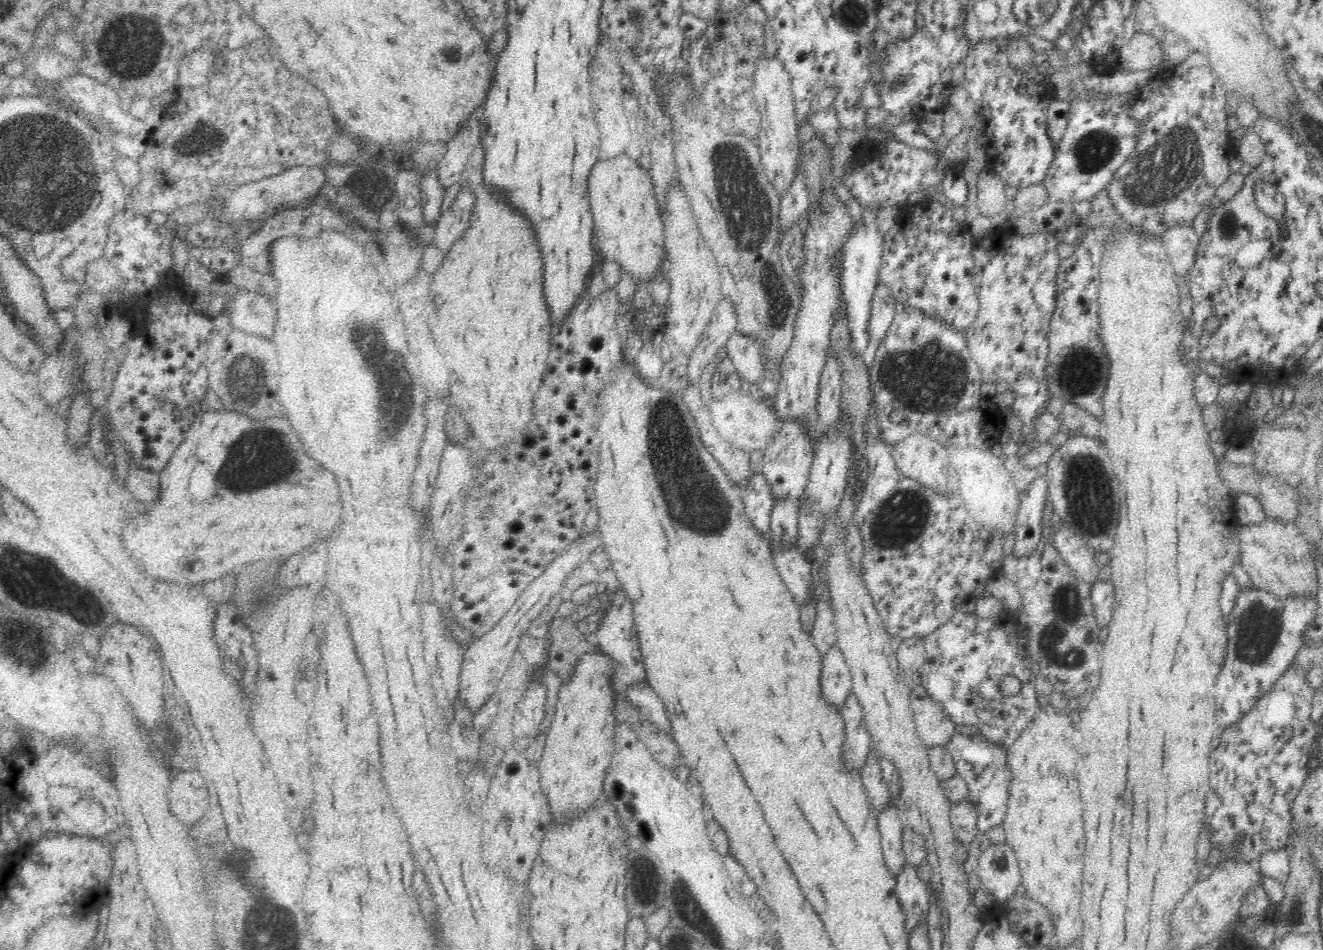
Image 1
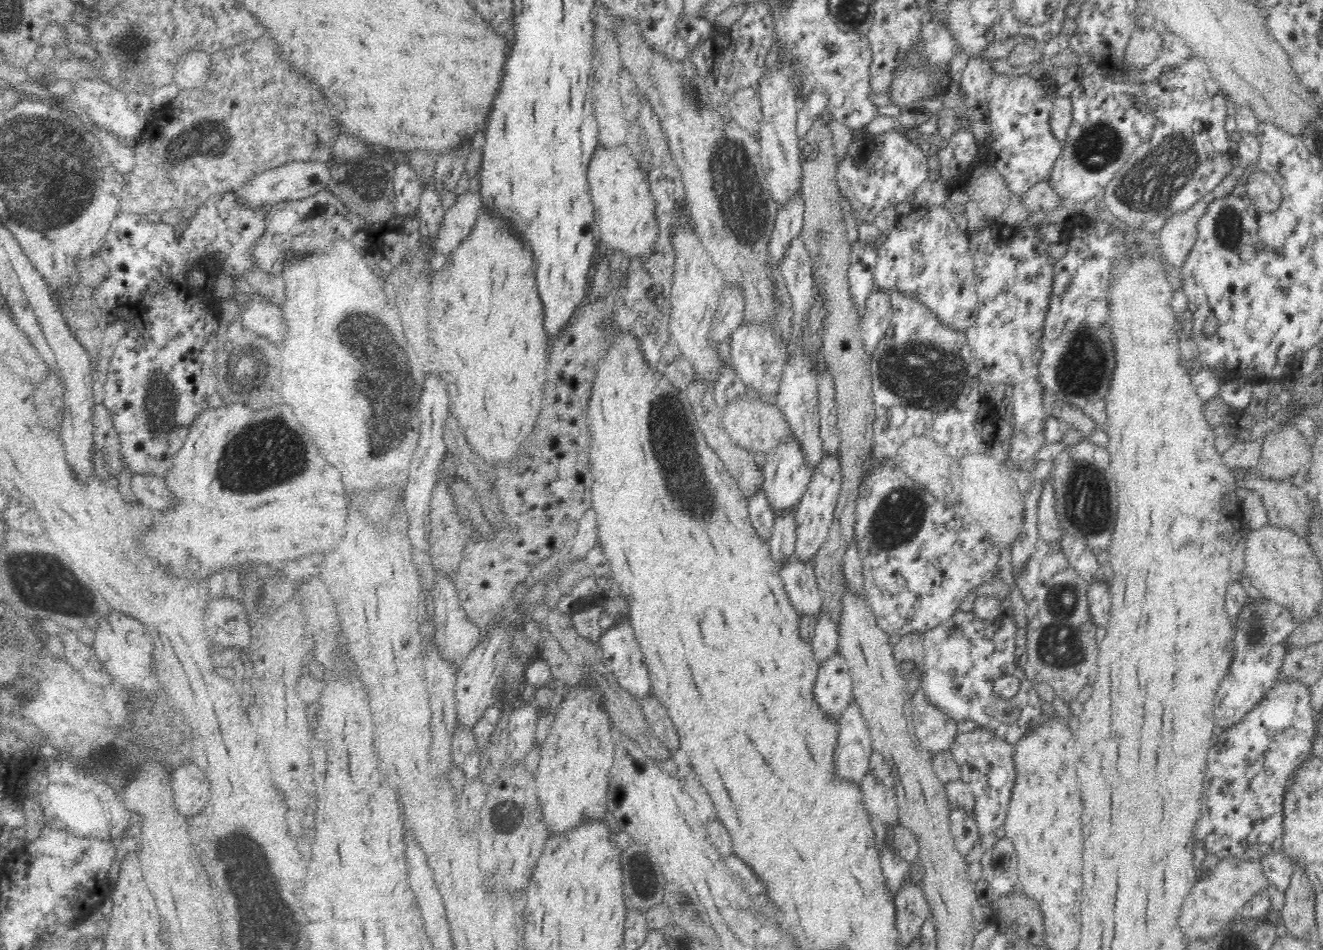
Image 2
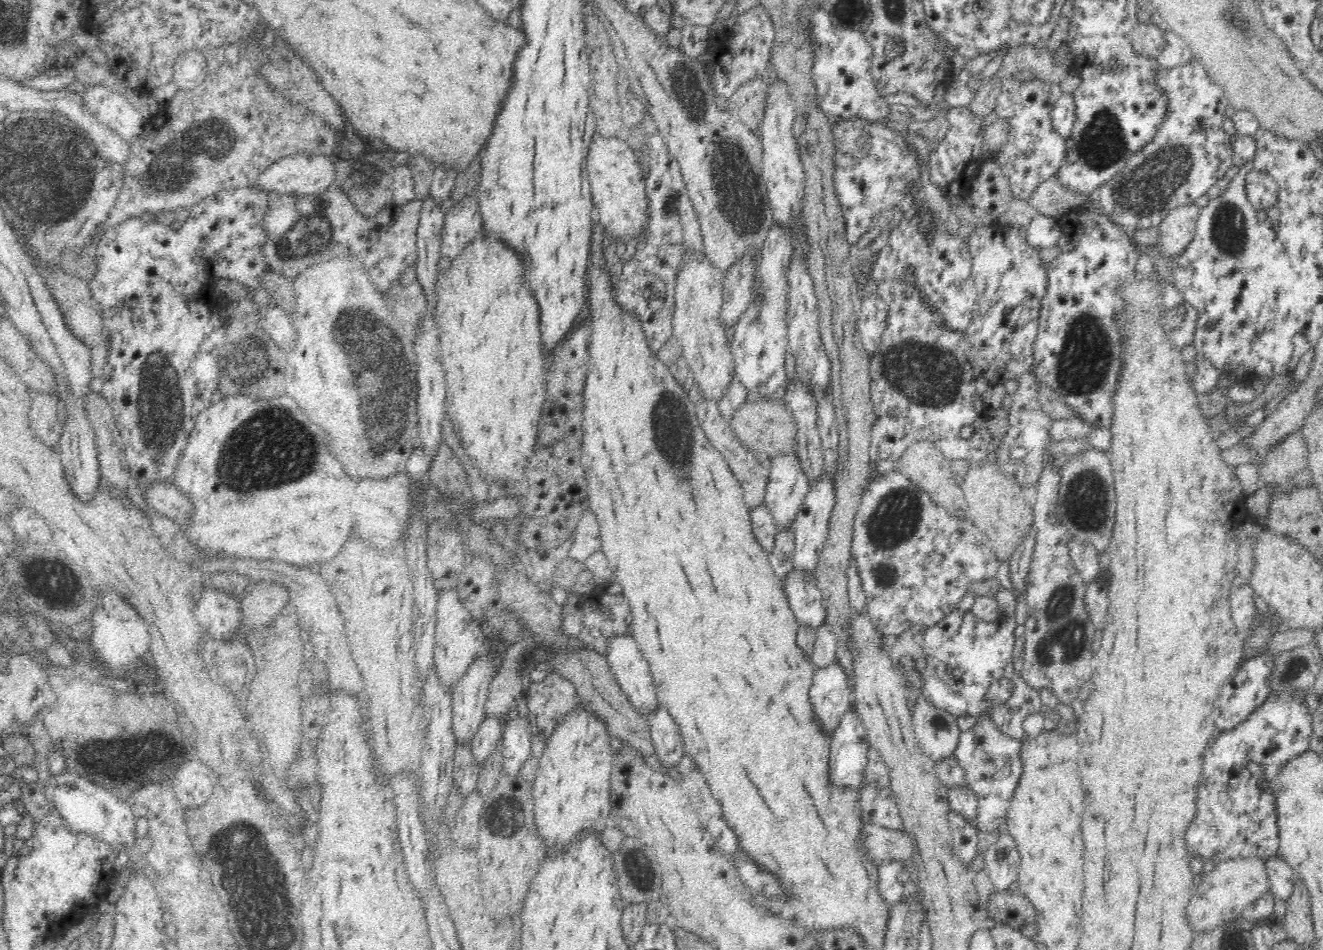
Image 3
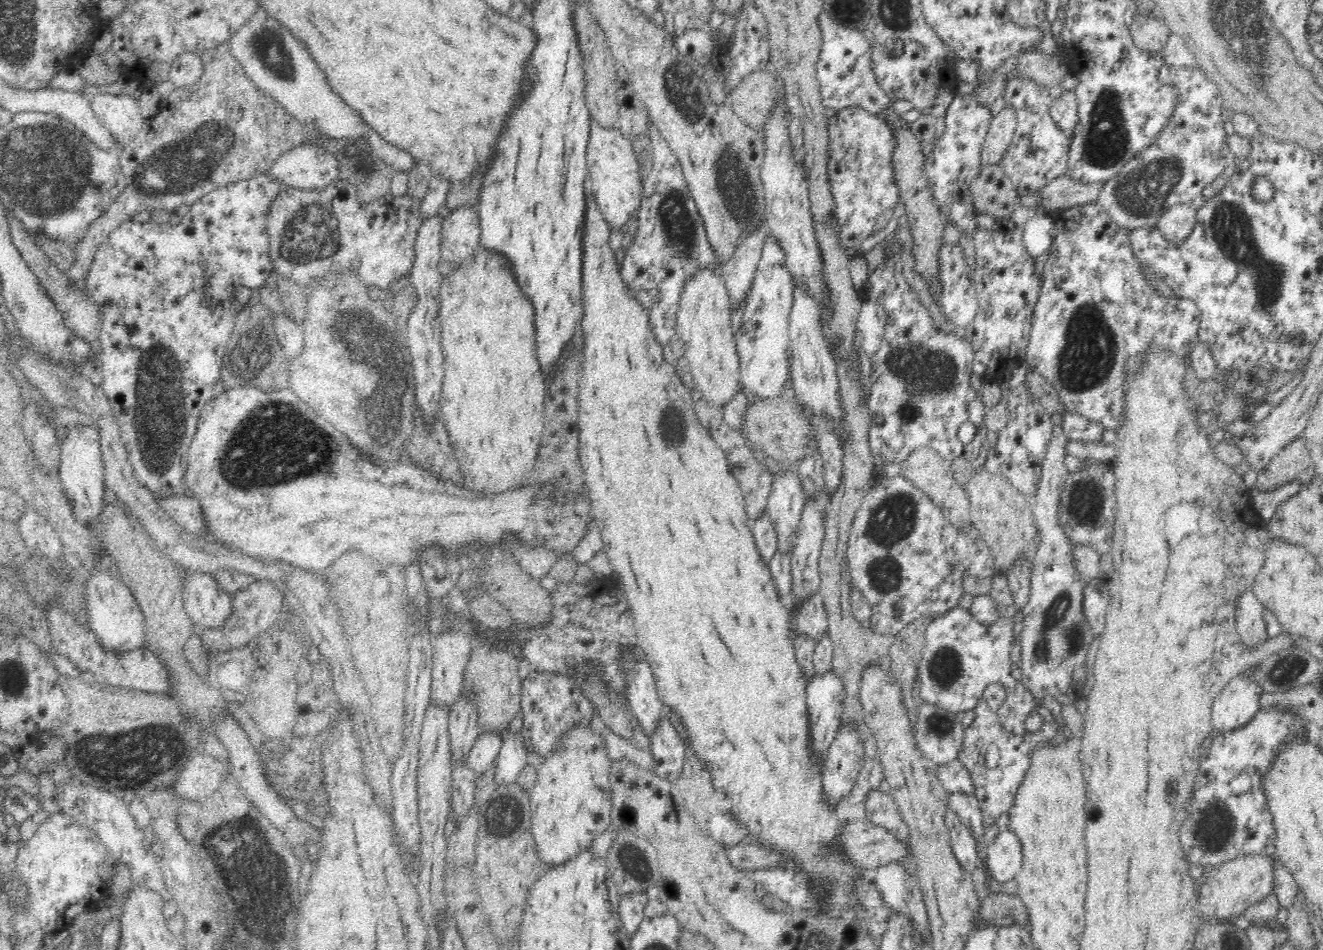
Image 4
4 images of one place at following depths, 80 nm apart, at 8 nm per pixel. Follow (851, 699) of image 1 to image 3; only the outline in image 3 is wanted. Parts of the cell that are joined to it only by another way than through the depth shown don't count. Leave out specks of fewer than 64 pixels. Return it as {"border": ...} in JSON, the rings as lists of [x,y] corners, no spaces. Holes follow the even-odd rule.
{"border":[[[854,708],[844,713],[837,727],[830,742],[830,781],[838,787],[860,789],[868,764],[867,730]]]}

